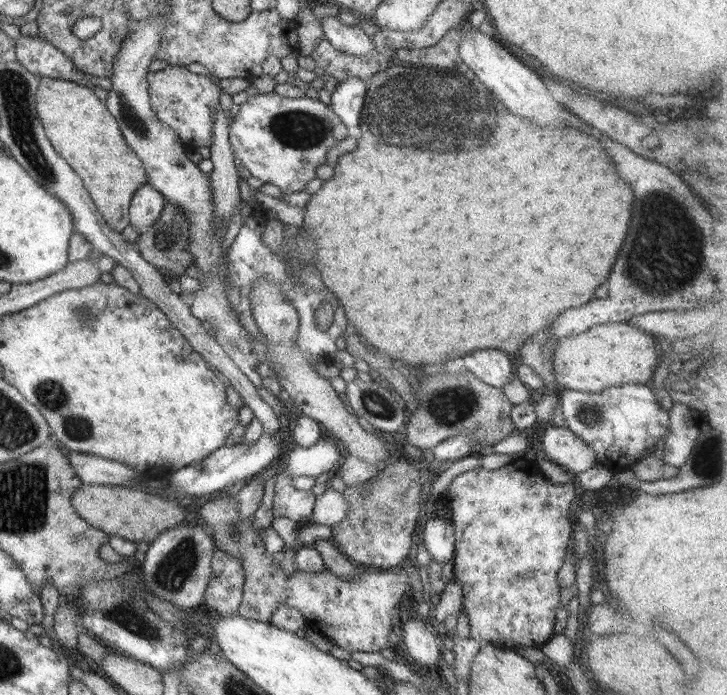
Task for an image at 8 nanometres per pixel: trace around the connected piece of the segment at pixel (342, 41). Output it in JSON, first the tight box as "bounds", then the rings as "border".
{"bounds":[320,16,375,56],"border":[[[325,16],[320,20],[325,39],[345,55],[364,56],[375,51],[375,42],[357,26],[344,25],[337,16]]]}

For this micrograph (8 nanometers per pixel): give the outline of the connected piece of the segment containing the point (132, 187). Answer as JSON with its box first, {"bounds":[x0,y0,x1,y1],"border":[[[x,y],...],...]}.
{"bounds":[35,77,147,233],"border":[[[41,77],[35,99],[38,118],[44,127],[47,139],[62,159],[82,178],[86,191],[108,226],[122,233],[130,224],[128,212],[132,198],[136,190],[142,184],[146,184],[147,172],[138,155],[124,140],[116,119],[108,112],[104,101],[100,100],[95,92],[69,80]]]}

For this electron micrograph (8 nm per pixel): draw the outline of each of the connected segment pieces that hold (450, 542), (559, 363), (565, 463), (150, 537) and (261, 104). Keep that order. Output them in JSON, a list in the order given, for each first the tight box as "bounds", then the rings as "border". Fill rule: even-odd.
[{"bounds":[423,515,454,567],"border":[[[433,515],[427,520],[424,533],[423,545],[431,555],[431,558],[443,567],[454,552],[454,531],[451,522]]]},{"bounds":[552,322,662,392],"border":[[[616,322],[593,326],[573,337],[559,338],[552,362],[556,380],[564,389],[600,392],[626,384],[649,384],[662,358],[657,337],[645,334],[628,322]]]},{"bounds":[540,425,598,473],"border":[[[557,425],[549,427],[540,444],[550,462],[559,464],[571,473],[586,472],[598,462],[593,448],[570,429]]]},{"bounds":[72,484,187,543],"border":[[[83,484],[80,488],[75,490],[72,495],[72,506],[76,509],[78,516],[83,518],[88,524],[94,528],[108,533],[109,536],[120,536],[126,540],[140,543],[142,541],[151,543],[160,533],[165,530],[173,529],[179,525],[187,523],[186,510],[182,506],[176,504],[177,499],[174,497],[166,497],[163,495],[152,495],[134,488],[123,486],[110,486],[104,484]]]},{"bounds":[229,92,350,194],"border":[[[274,92],[257,93],[248,97],[240,104],[240,111],[229,123],[229,139],[235,159],[242,161],[252,177],[258,178],[262,183],[273,184],[286,194],[305,191],[308,182],[317,178],[316,170],[326,164],[325,156],[328,149],[344,140],[350,133],[350,128],[341,121],[331,105],[322,103],[320,99],[310,98],[307,95],[288,98]]]}]

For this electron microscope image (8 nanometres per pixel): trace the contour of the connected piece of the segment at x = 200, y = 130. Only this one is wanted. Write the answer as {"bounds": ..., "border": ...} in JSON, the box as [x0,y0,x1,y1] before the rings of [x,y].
{"bounds":[147,64,221,148],"border":[[[169,64],[160,71],[150,71],[147,81],[150,104],[157,117],[174,129],[183,144],[196,144],[199,147],[209,148],[213,131],[213,114],[220,108],[218,98],[221,93],[221,88],[210,80],[210,75],[196,74],[186,67]]]}

